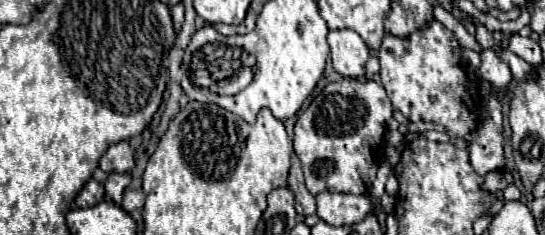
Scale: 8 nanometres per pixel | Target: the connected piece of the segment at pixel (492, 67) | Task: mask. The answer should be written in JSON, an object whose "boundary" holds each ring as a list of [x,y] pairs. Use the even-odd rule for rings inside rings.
{"boundary":[[[493,48],[481,52],[481,68],[479,68],[479,72],[481,72],[481,78],[489,80],[489,84],[499,88],[499,90],[509,86],[511,80],[513,80],[509,66],[501,60],[499,52],[493,50]]]}

